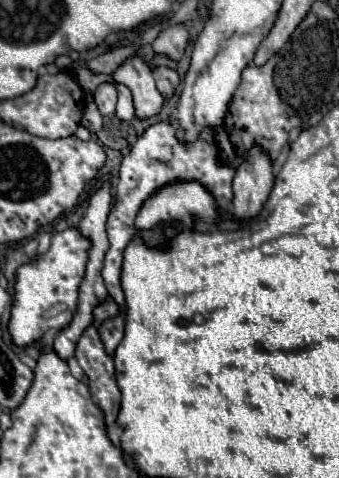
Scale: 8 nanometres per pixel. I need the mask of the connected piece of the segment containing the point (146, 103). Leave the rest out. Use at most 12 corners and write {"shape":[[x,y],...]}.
{"shape":[[142,58],[112,76],[130,88],[138,120],[162,110],[164,98]]}

